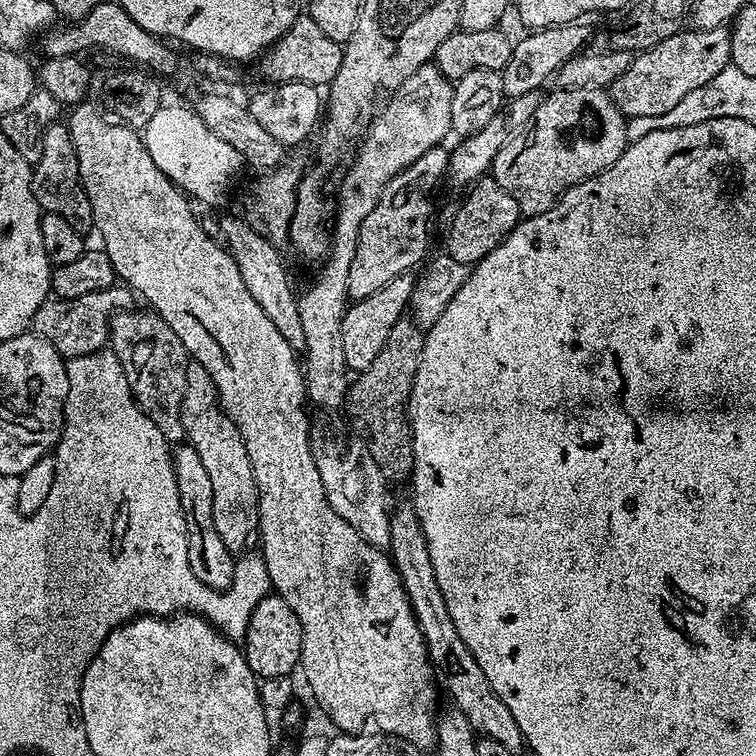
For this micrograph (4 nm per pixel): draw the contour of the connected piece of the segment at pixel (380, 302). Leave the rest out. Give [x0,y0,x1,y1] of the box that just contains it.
[342,272,416,373]

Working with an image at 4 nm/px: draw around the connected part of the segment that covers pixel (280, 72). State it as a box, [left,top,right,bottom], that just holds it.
[258,14,344,86]

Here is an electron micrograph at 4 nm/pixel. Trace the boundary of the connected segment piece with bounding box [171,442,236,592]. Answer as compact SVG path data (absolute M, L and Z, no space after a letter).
M177 443L171 449L171 454L176 497L182 506L182 514L186 518L190 570L194 570L194 578L198 578L198 582L222 592L232 584L236 560L234 553L226 550L218 530L214 527L214 490L210 487L210 478L206 474L202 458L198 458L198 450L194 450L191 444Z

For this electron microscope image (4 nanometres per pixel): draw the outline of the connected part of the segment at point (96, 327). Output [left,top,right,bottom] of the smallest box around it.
[31,286,134,358]

